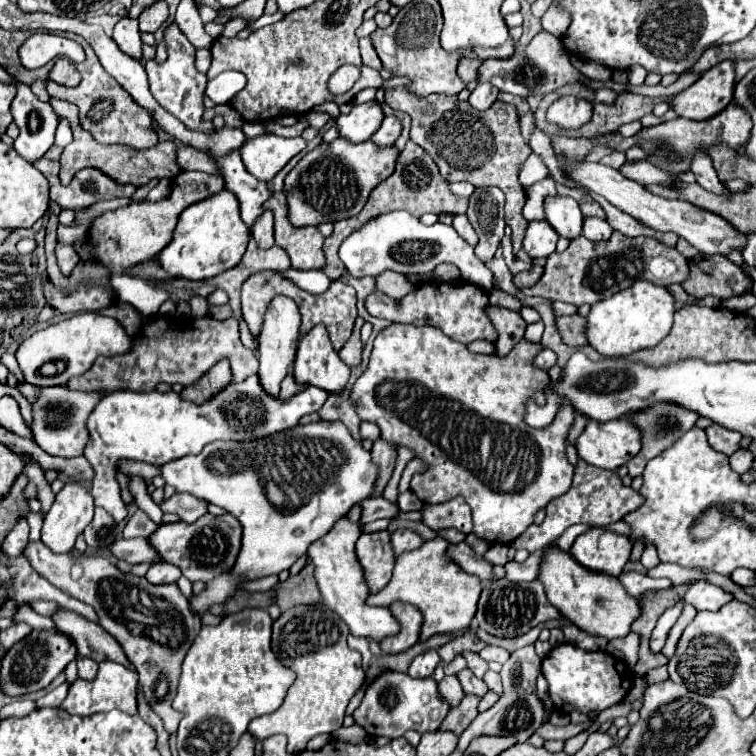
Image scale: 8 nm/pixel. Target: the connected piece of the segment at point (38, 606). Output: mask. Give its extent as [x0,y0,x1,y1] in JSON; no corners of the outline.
[33,601,59,617]

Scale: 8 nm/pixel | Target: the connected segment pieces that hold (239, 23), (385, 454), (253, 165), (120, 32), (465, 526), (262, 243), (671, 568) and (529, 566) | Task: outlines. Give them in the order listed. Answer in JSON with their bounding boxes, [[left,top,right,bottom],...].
[[221,19,247,37],[371,439,395,497],[239,133,307,181],[113,17,141,59],[423,499,473,533],[251,211,273,249],[647,563,703,585],[505,551,541,581]]

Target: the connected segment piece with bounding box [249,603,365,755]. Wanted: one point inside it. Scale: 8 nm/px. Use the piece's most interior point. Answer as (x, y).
(312, 640)

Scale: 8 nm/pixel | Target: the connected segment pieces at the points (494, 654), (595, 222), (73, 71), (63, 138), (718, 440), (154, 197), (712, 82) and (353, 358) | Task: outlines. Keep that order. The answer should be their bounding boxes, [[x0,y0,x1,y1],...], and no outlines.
[[479,645,509,663],[583,217,611,241],[48,58,81,87],[55,117,71,147],[705,425,743,455],[143,179,171,203],[669,61,735,121],[339,317,365,365]]

